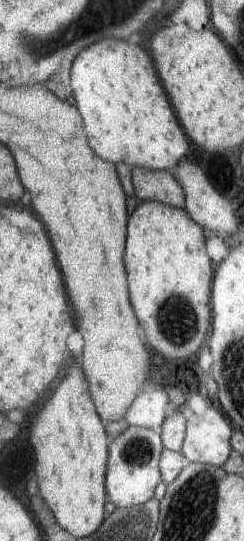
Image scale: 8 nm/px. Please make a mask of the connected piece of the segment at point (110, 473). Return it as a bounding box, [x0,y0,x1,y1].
[104,425,162,508]

